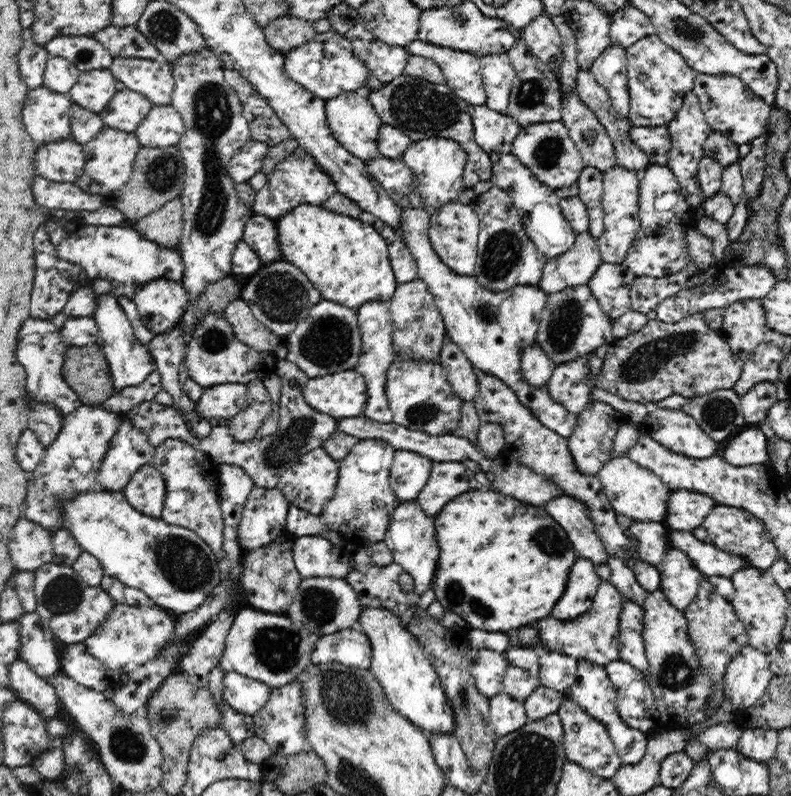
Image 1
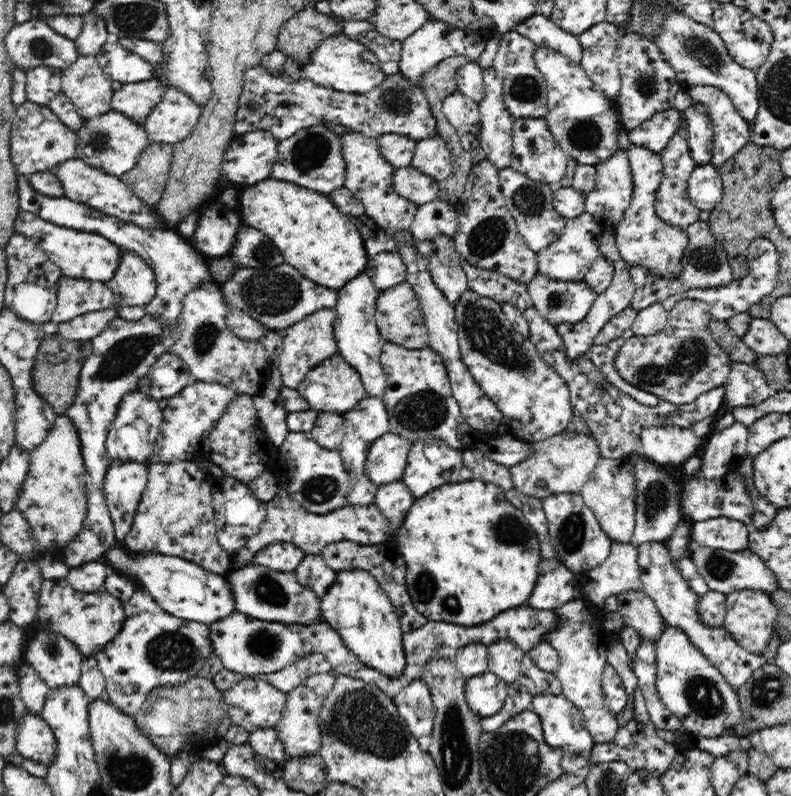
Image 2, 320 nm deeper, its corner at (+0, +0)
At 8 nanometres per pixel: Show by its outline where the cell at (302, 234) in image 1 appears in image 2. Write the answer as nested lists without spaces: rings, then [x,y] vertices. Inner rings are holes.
[[[271,176],[240,187],[236,206],[240,220],[272,239],[285,262],[297,272],[316,285],[334,290],[362,274],[368,259],[362,235],[356,229],[353,217],[340,212],[329,195]]]

